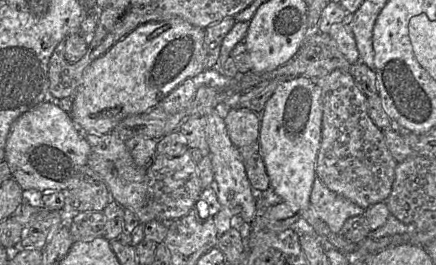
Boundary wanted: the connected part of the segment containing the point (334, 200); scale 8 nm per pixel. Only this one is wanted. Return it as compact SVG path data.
M319 177L314 180L310 203L318 217L334 233L340 233L349 218L365 215L367 209L336 194L325 186Z

